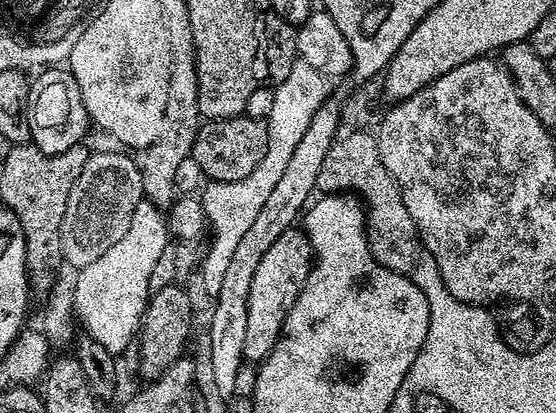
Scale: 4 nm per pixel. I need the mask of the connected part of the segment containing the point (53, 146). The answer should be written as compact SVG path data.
M50 67L37 75L39 76L33 78L28 91L28 124L31 127L31 142L47 155L64 153L84 141L86 131L92 125L89 113L85 109L85 102L82 101L81 90L78 89L77 82L74 81L70 71L60 67Z

